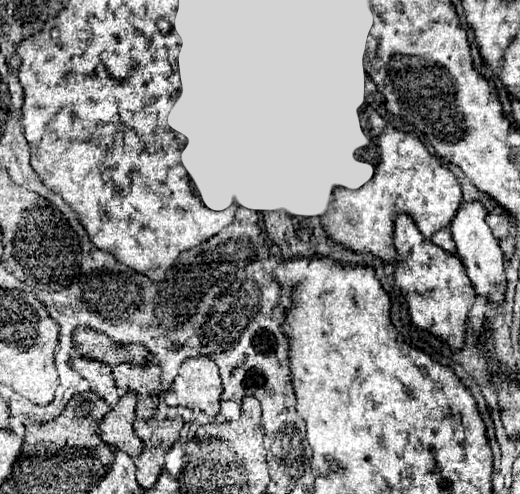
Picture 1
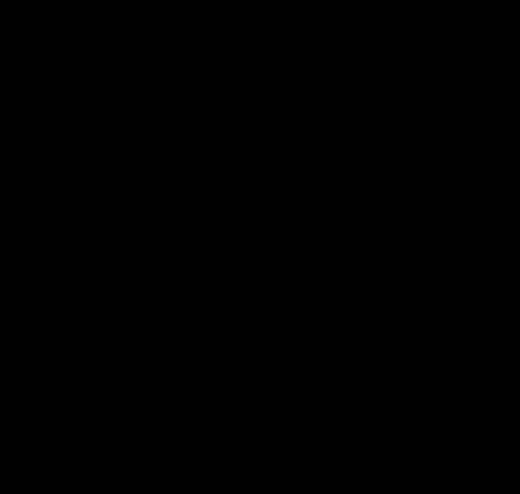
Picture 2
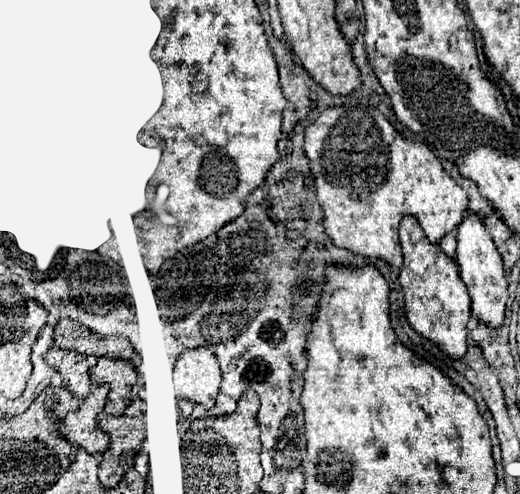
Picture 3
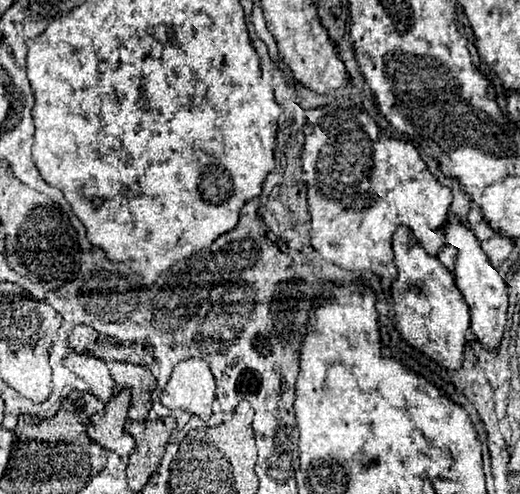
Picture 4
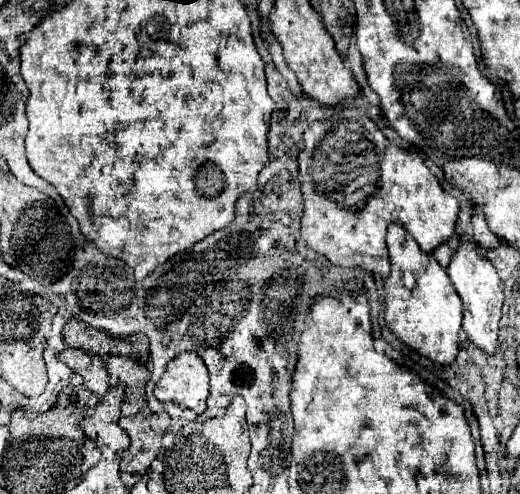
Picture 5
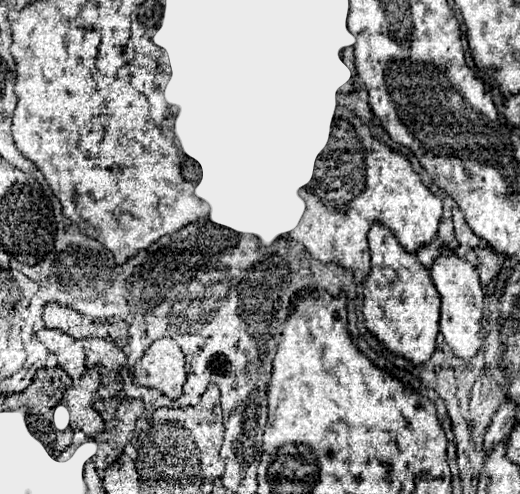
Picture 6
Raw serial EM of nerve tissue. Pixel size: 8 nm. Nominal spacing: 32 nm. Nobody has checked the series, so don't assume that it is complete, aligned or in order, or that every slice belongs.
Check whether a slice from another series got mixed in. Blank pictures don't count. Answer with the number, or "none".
none

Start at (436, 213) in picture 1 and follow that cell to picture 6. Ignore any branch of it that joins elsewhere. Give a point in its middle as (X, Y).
(341, 180)

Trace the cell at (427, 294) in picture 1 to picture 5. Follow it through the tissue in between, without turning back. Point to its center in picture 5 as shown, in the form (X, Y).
(423, 308)

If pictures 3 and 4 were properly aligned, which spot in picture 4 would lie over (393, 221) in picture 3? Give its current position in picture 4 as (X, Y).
(386, 231)

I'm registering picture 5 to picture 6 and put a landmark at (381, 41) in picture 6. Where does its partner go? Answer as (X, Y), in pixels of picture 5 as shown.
(390, 47)

